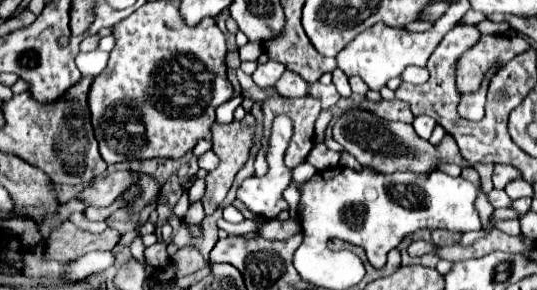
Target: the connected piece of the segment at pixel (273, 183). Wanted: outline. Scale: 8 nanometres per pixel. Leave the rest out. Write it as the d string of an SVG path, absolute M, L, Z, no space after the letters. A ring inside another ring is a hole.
M277 115L273 119L273 125L271 125L271 137L269 137L269 147L267 147L267 165L269 165L269 171L267 175L263 177L249 177L241 183L241 187L237 189L237 199L241 199L255 215L259 217L267 217L267 219L273 219L277 217L281 211L289 209L287 203L283 201L281 193L287 185L291 185L291 171L285 167L284 155L287 151L287 145L289 145L289 139L293 135L293 123L287 115Z

